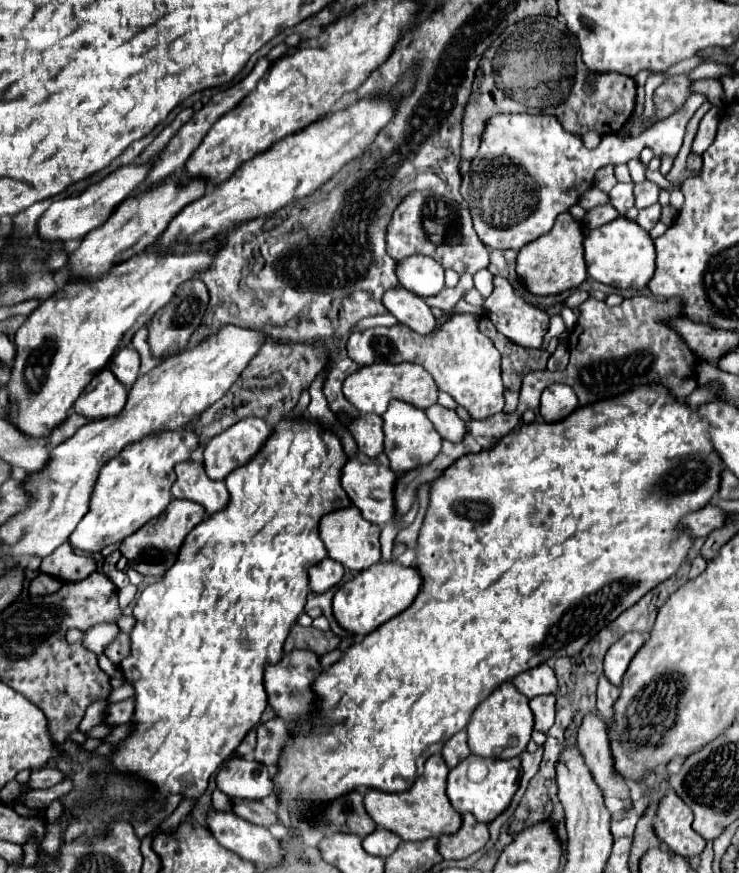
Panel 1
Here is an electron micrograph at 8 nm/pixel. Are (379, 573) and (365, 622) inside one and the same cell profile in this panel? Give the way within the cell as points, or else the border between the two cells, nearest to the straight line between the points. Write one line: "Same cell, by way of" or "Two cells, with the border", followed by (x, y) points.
Same cell, by way of (379, 586)

